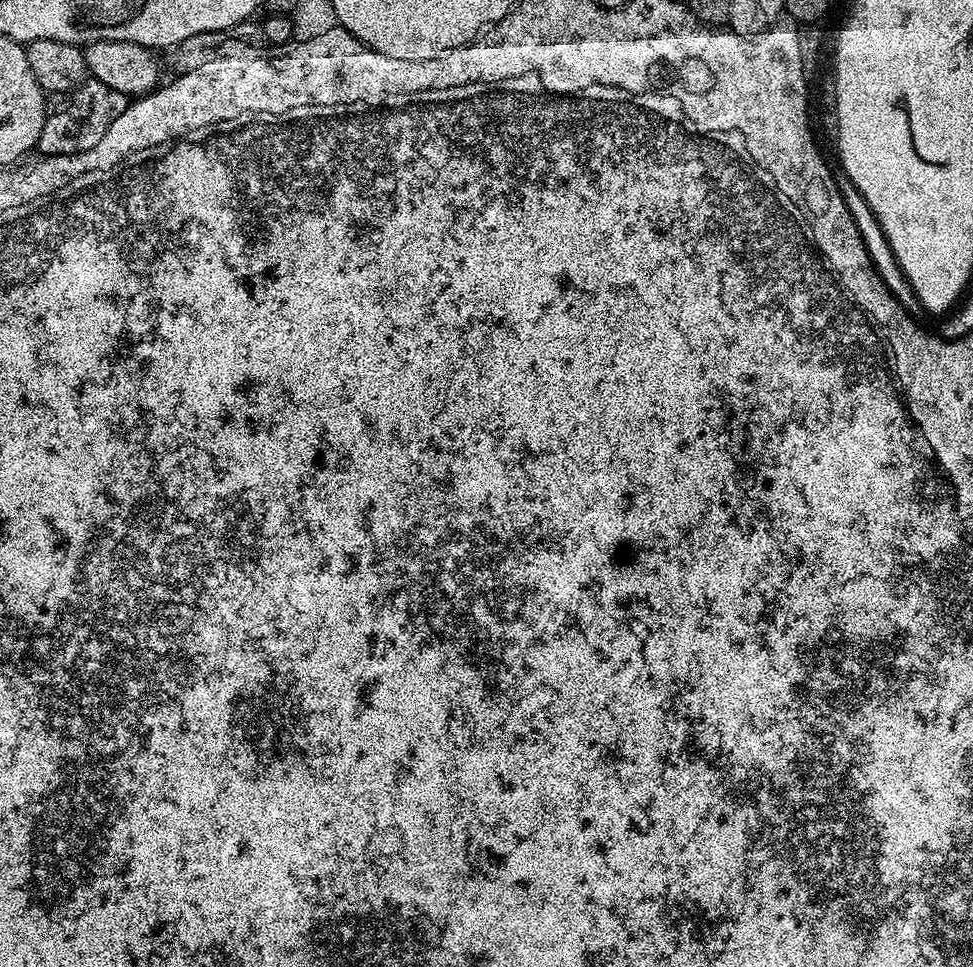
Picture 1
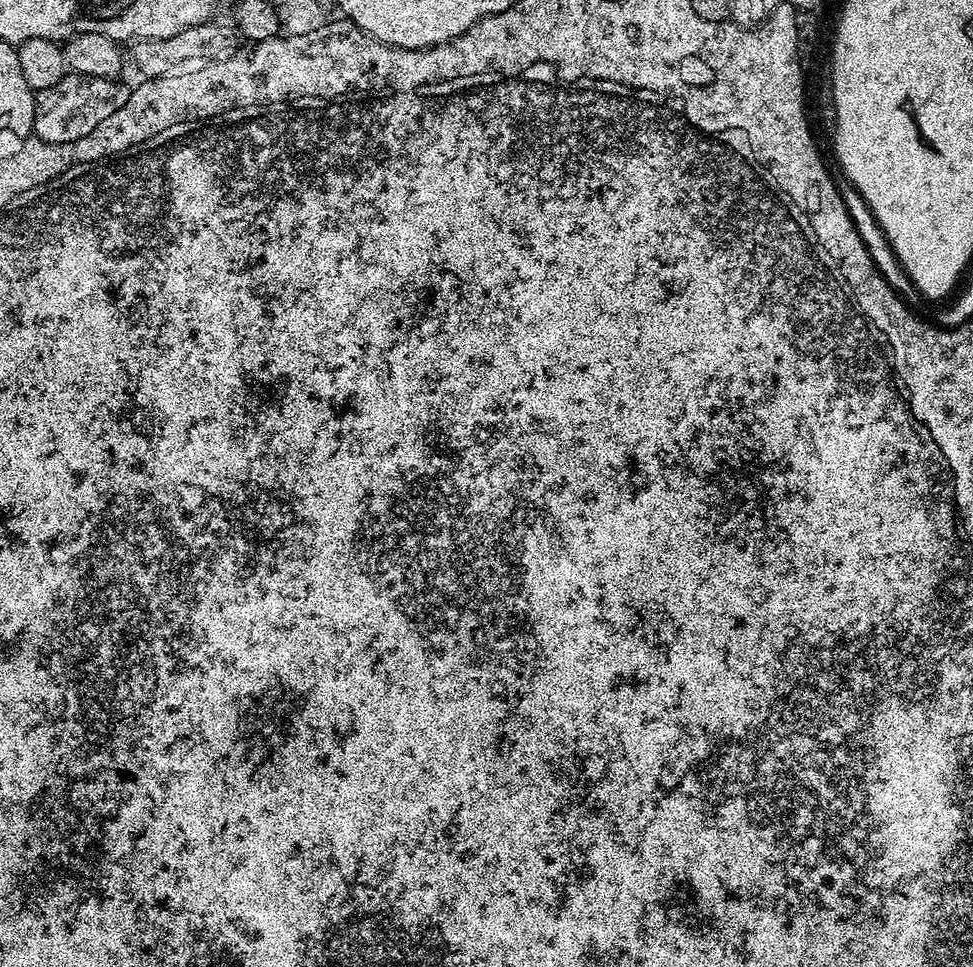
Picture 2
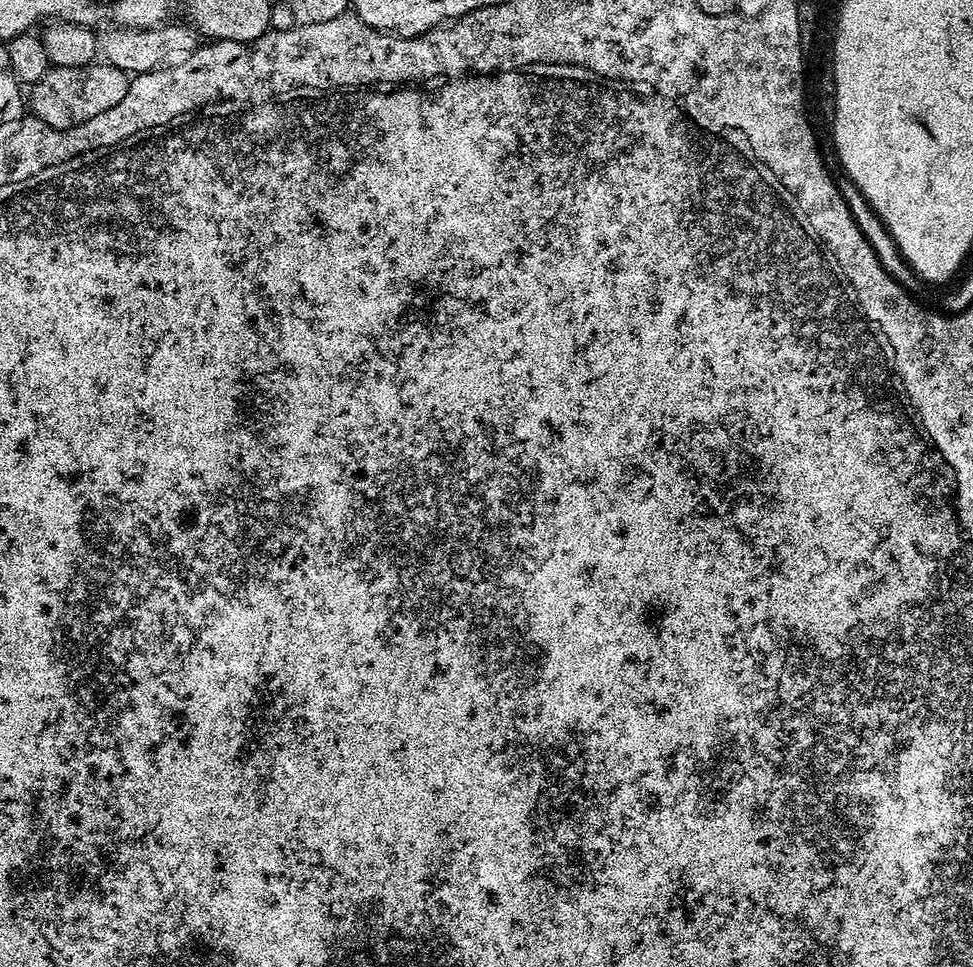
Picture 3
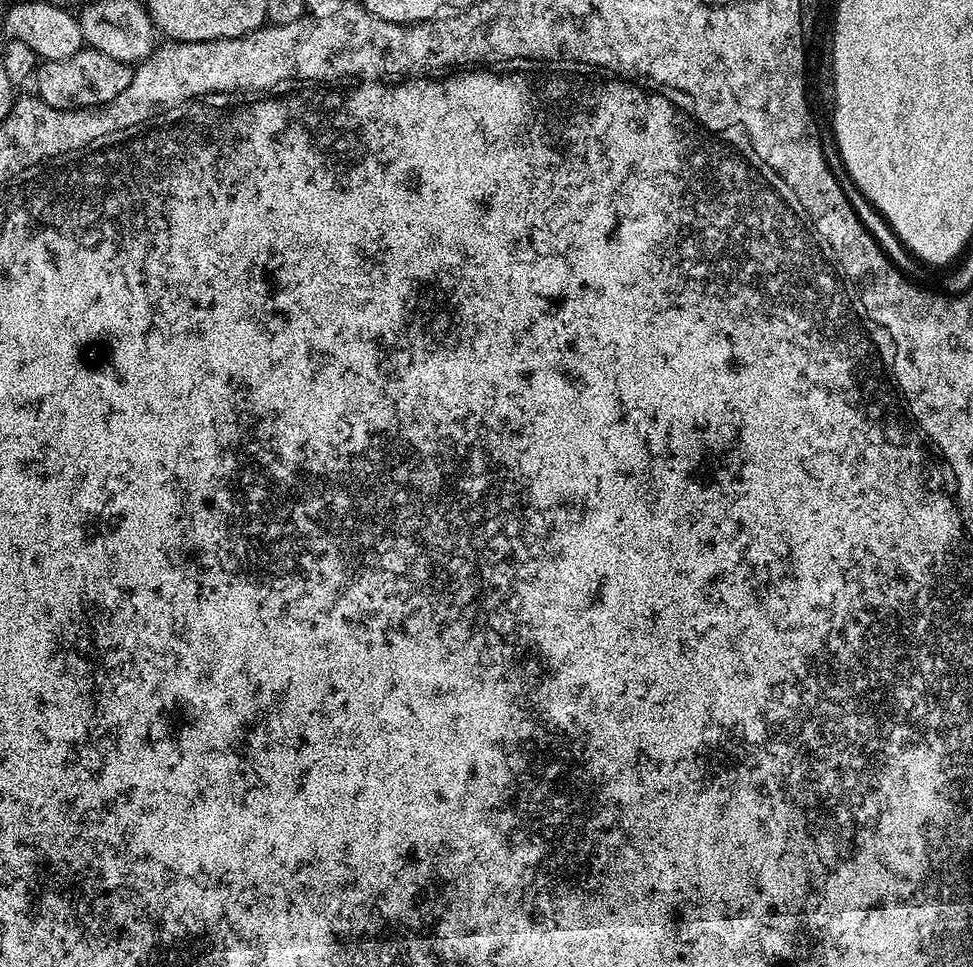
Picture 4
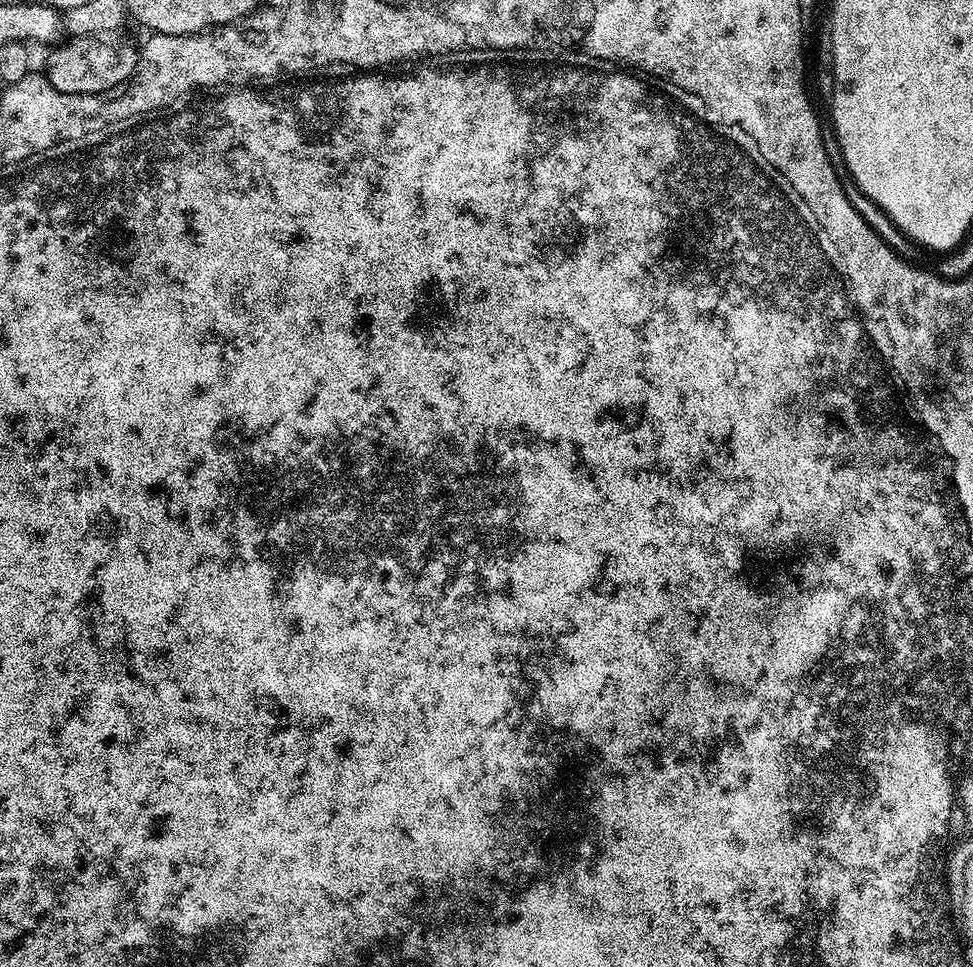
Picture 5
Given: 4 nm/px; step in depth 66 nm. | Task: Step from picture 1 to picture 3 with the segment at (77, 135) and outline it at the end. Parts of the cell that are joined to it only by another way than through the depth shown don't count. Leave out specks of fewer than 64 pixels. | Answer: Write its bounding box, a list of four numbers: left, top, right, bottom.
[30,62,130,130]

